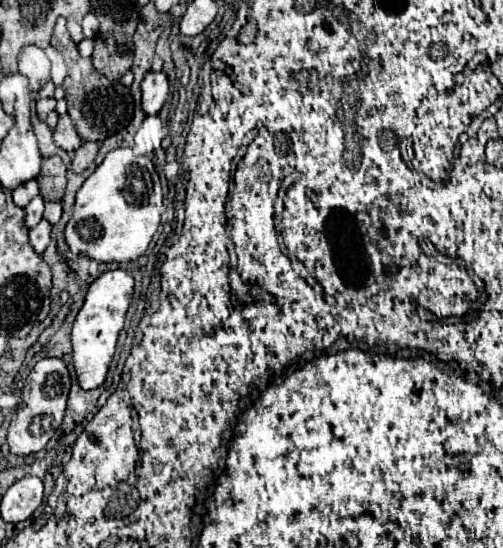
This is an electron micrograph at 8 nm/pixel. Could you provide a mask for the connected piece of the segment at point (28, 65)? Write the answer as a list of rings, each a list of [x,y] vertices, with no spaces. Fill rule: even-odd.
[[[25,45],[17,55],[19,73],[29,79],[31,89],[41,89],[49,81],[49,59],[37,45]]]

